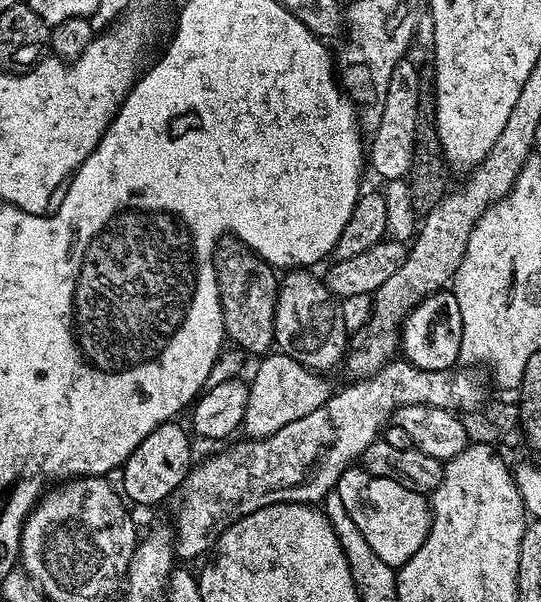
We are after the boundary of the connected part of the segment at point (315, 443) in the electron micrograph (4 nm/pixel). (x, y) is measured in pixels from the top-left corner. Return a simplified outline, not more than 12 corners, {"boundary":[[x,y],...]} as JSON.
{"boundary":[[394,358],[190,469],[175,554],[264,506],[324,501],[403,406],[486,403],[469,366]]}

